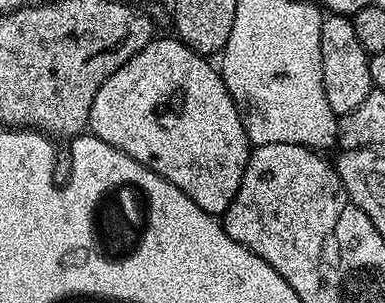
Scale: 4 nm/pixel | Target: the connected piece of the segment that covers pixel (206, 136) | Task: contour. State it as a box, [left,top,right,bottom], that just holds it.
[88,36,250,216]

